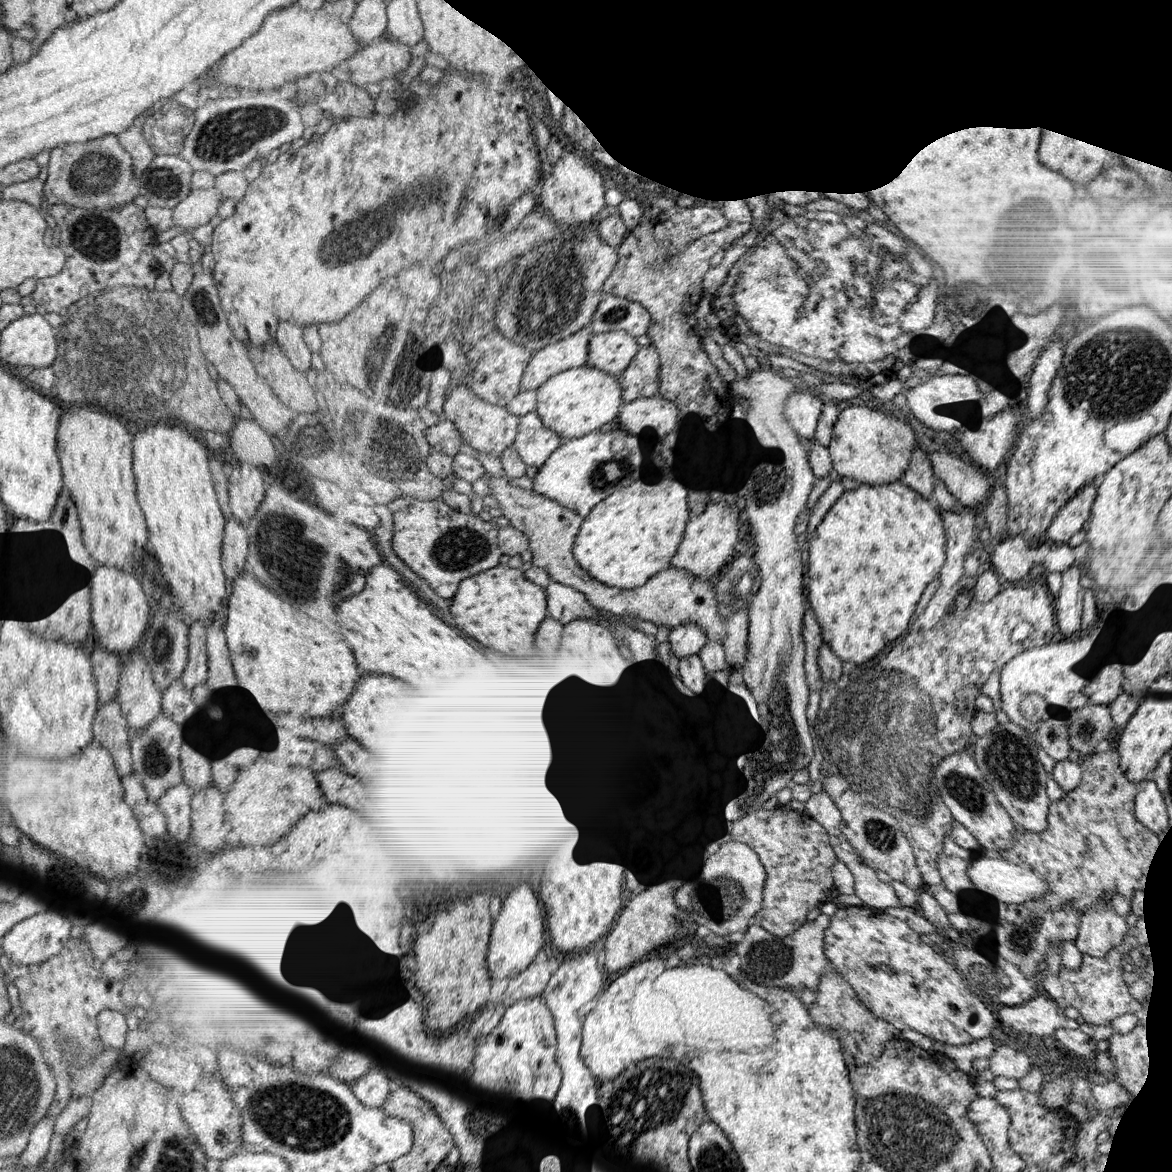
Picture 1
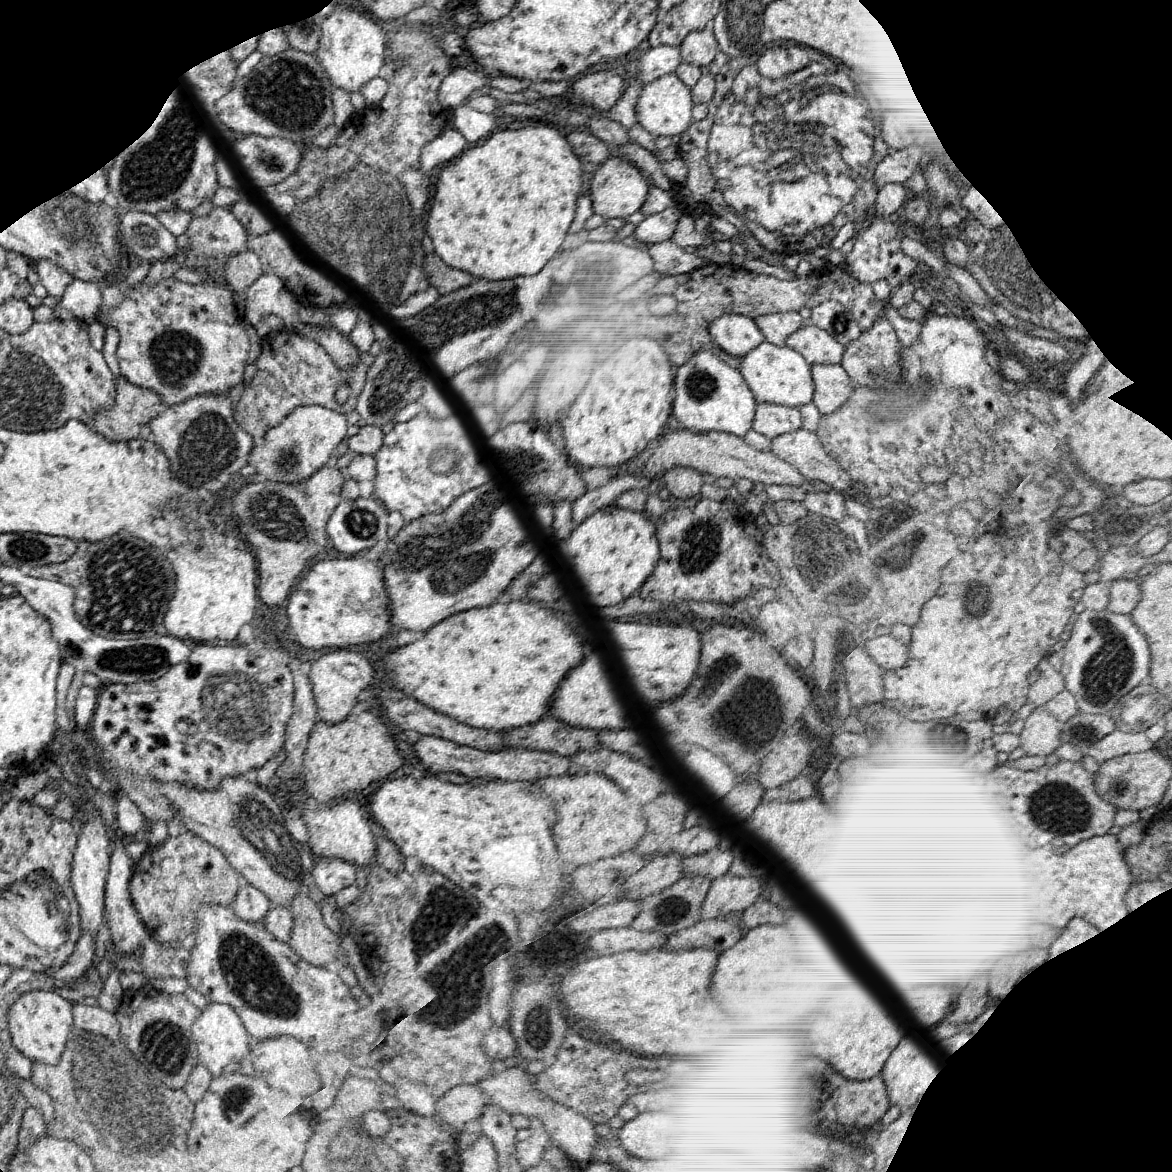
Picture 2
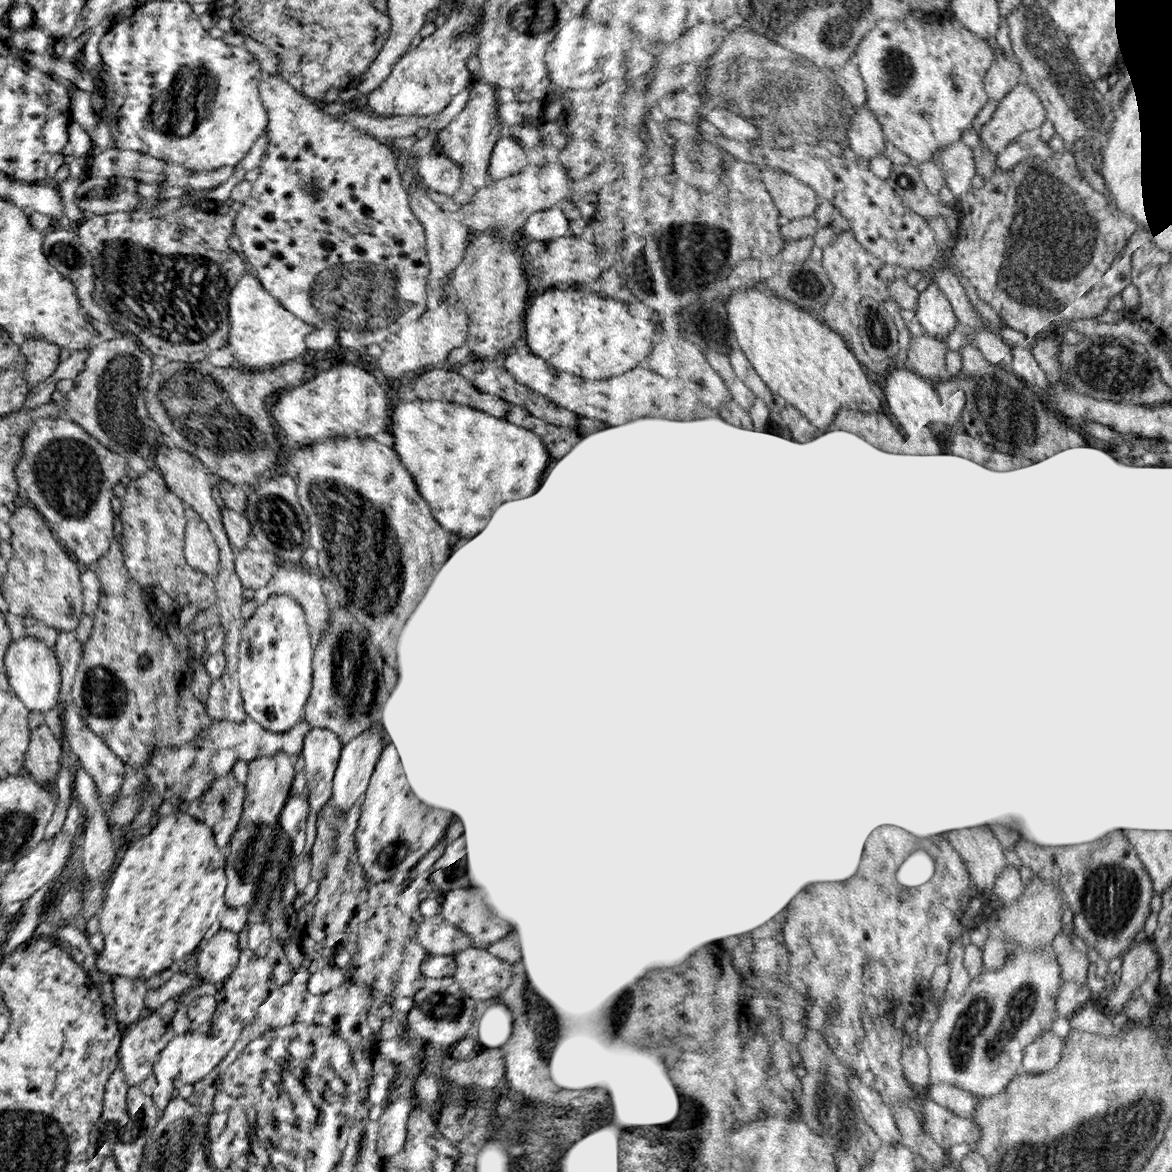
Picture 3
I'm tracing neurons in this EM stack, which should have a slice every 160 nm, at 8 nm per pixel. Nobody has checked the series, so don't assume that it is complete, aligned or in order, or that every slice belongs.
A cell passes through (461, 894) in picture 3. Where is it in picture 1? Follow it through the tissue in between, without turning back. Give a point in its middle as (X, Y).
(584, 404)

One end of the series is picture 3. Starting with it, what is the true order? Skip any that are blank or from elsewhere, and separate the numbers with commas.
3, 2, 1

